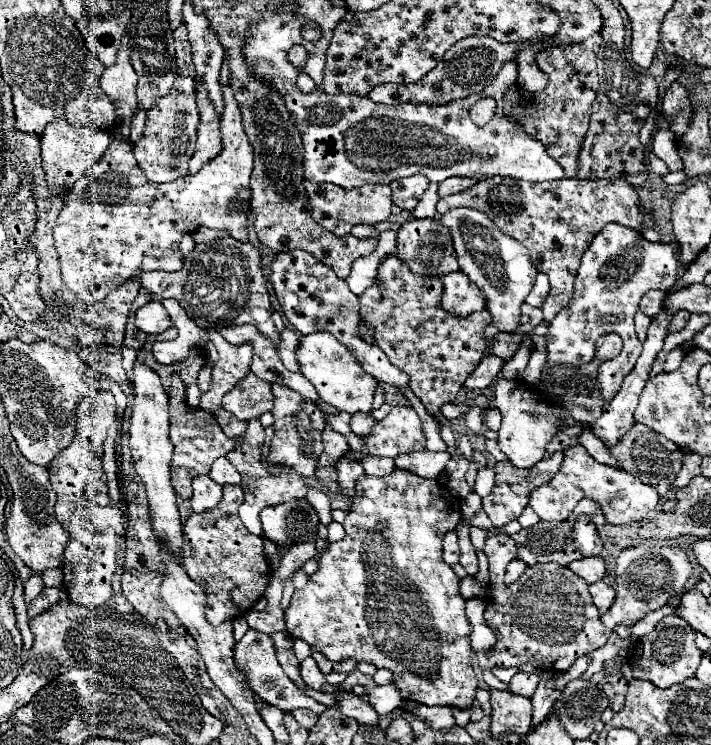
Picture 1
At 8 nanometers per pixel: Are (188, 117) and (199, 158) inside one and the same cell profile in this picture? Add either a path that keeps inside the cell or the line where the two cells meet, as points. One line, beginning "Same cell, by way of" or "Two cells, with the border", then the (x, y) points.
Two cells, with the border (189, 173), (189, 161), (196, 149), (197, 125), (199, 124), (199, 114), (195, 101), (198, 82)

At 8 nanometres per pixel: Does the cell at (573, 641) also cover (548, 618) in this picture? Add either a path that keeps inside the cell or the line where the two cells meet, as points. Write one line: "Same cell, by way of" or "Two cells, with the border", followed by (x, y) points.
Same cell, by way of (563, 625)

